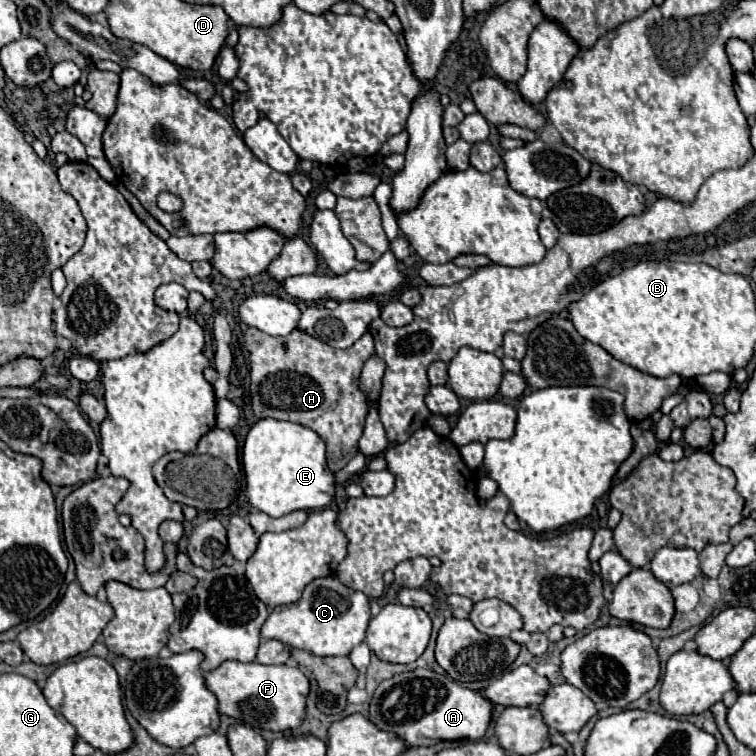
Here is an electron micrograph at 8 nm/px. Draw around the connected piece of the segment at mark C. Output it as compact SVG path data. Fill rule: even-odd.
M336 575L314 579L302 591L302 597L284 607L276 607L262 625L262 639L278 639L290 647L310 651L318 657L346 657L366 639L370 621L368 597L360 591L348 589Z

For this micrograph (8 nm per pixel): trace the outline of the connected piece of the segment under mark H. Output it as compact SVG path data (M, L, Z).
M248 329L244 335L246 349L250 353L250 399L252 411L258 419L280 419L300 423L316 431L322 441L326 443L326 461L332 473L340 471L356 453L358 453L358 439L364 431L364 421L368 415L366 395L360 391L360 371L368 357L374 355L374 341L372 335L366 331L362 339L358 339L348 349L332 349L326 343L294 329L286 337L270 337L258 329Z

